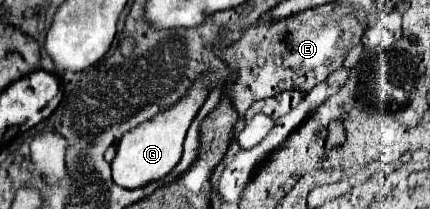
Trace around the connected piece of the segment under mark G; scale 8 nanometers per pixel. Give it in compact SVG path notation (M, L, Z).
M200 79L192 85L192 89L184 97L184 101L178 101L178 105L172 105L170 109L158 113L158 117L152 117L150 121L128 131L120 139L118 153L112 161L112 179L120 187L136 189L136 187L142 187L150 181L156 181L156 179L162 179L164 175L168 175L182 157L182 143L186 137L186 131L188 131L192 119L196 117L198 109L202 107L206 93L208 93L208 85Z

